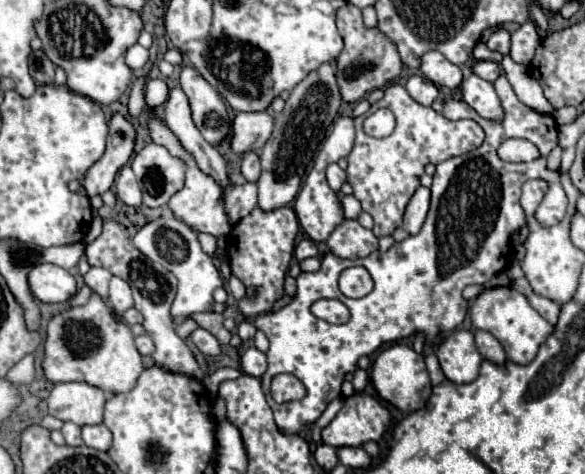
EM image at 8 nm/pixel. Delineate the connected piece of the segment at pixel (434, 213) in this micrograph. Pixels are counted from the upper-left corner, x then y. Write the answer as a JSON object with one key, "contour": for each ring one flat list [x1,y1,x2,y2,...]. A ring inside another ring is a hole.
{"contour":[[504,74,494,82,494,88,504,110,502,120,482,118,474,108,466,106,464,100,448,100,444,104,442,114,448,120,476,120,484,128,486,140,470,154,450,158,436,166,434,184,430,188,430,212,416,236,396,242,386,252,376,250,364,260,344,260,328,252,318,272,302,272,296,278,298,292,288,306,254,320,256,330,262,330,270,340,270,350,266,354,268,370,262,376,262,388,274,412,274,420,284,434,298,434,312,426,322,416,322,410,326,410,334,398,340,398,344,374,356,370,360,356,370,356,382,344,414,334,424,334,426,342,432,342,438,334,452,332,464,322,468,302,464,300,462,290,468,284,486,284,510,266,514,254,510,240,526,226,526,214,520,206,520,188,526,180,542,178,550,182,550,190,546,192,540,210,536,210,536,220,542,226,554,226,564,218,568,198,560,184,560,172,548,170,546,166,546,156,558,144,558,124,554,128,556,120,522,104],[506,138,530,140,538,146,542,158,522,164,500,160,496,150],[350,266,364,266,374,278,374,290,368,296,354,300,340,292,338,276],[320,298,336,298,344,302,350,310,350,320,334,326,312,316,310,304],[276,374,294,374,306,386,306,396,296,402,276,404,270,396,270,380]]}

